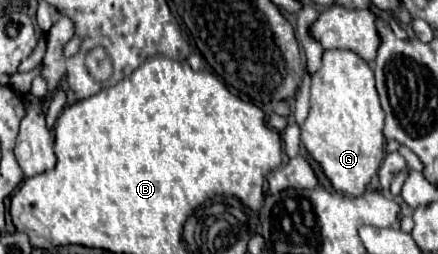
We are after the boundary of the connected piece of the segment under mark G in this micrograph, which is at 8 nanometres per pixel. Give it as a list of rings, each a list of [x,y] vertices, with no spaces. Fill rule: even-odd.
[[[331,49],[323,53],[323,65],[311,77],[311,109],[301,125],[301,143],[321,165],[337,193],[361,197],[383,161],[383,119],[373,71],[353,51]]]

